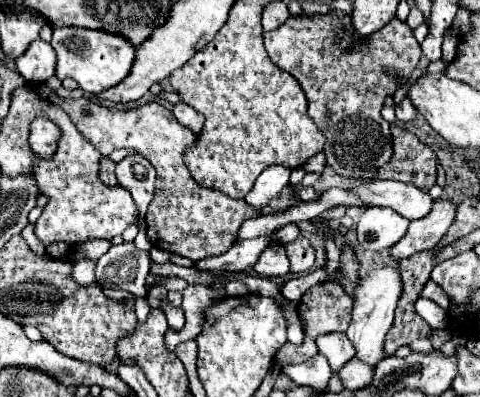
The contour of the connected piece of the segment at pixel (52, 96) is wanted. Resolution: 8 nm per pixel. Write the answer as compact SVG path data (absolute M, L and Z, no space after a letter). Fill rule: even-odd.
M49 88L47 102L59 106L73 120L77 130L103 154L109 156L115 148L133 148L141 152L157 170L157 188L155 198L147 210L147 238L153 246L179 254L191 260L201 260L207 256L217 256L227 252L235 240L237 230L247 218L255 218L261 210L249 206L245 200L233 200L223 192L215 192L209 188L201 188L193 176L189 174L183 154L185 150L197 146L199 136L191 132L187 126L181 126L173 112L157 102L149 102L145 106L137 106L131 110L115 110L91 102L87 98L79 100L63 100Z

